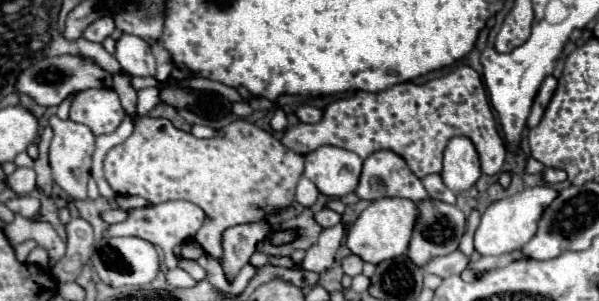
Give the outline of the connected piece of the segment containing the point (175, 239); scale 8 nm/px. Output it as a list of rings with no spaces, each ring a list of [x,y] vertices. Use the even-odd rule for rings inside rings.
[[[174,200],[174,202],[154,204],[150,208],[132,208],[132,210],[128,210],[126,220],[118,222],[118,224],[110,224],[108,230],[104,230],[102,238],[110,238],[110,236],[138,236],[138,238],[144,238],[144,240],[152,242],[154,246],[160,246],[162,250],[170,252],[174,246],[194,238],[194,234],[202,226],[202,222],[204,222],[204,212],[196,204],[184,202],[184,200]]]

